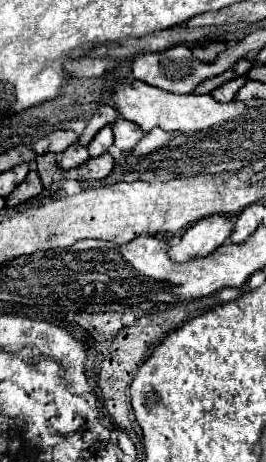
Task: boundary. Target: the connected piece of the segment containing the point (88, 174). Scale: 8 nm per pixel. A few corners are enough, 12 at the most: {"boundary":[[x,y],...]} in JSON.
{"boundary":[[110,153],[62,171],[64,179],[104,179],[114,167]]}

